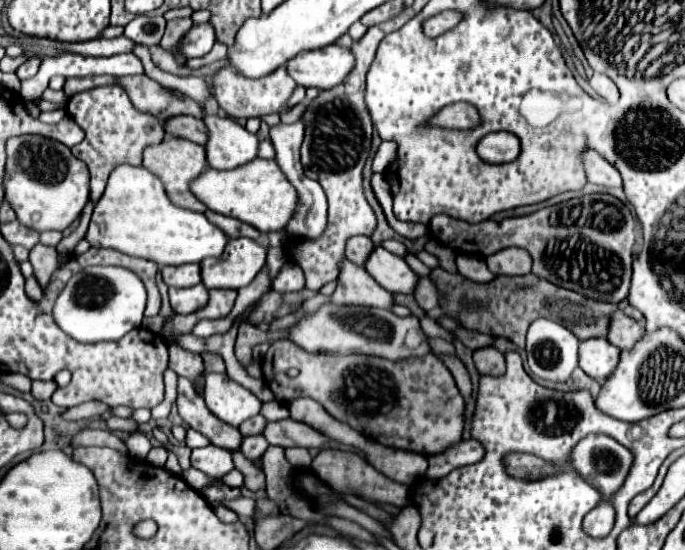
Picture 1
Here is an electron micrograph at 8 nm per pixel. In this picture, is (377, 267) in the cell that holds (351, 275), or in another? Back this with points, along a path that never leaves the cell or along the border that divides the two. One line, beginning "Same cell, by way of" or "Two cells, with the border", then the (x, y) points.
Two cells, with the border (364, 267), (368, 274), (382, 288), (392, 293)

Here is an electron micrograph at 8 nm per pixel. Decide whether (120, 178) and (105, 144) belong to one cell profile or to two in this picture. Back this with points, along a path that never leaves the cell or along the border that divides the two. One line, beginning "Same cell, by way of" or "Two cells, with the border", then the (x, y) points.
Two cells, with the border (95, 203), (102, 197), (106, 184), (108, 183), (110, 174), (114, 171), (114, 168), (117, 168), (121, 165), (130, 165), (137, 167), (143, 165)

